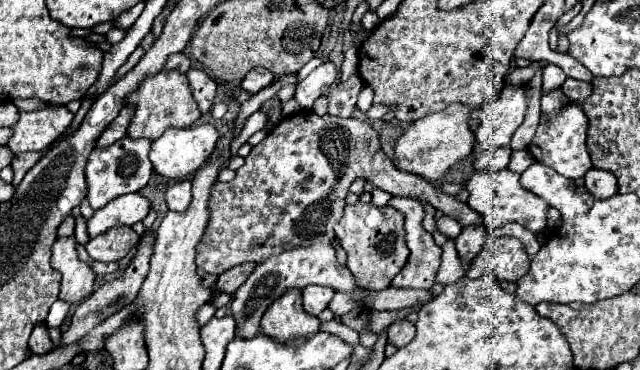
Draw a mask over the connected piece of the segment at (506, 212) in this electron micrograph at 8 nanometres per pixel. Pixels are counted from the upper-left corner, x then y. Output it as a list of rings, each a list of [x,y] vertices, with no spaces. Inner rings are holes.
[[[503,168],[499,172],[473,170],[473,172],[469,172],[469,178],[465,180],[465,190],[469,192],[469,206],[485,218],[485,224],[491,230],[501,228],[507,222],[517,222],[537,234],[547,226],[547,218],[545,218],[547,202],[543,198],[535,196],[533,192],[525,190],[519,184],[519,174],[511,172],[509,168]]]

